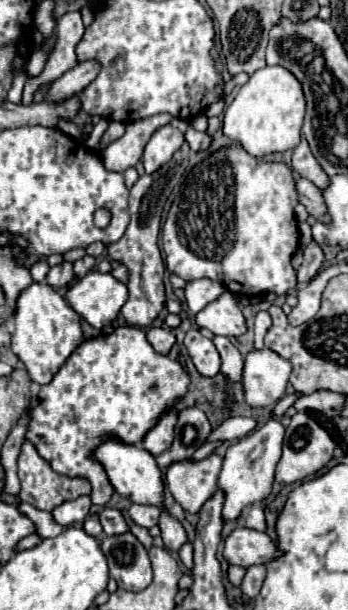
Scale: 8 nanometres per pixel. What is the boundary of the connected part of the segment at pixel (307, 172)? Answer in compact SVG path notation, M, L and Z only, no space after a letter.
M302 139L300 145L292 153L292 169L296 173L300 173L302 177L310 179L318 189L322 189L322 187L326 187L326 183L330 183L330 177L322 171L322 167L314 159L314 155L310 153L310 147L306 145L306 139Z

